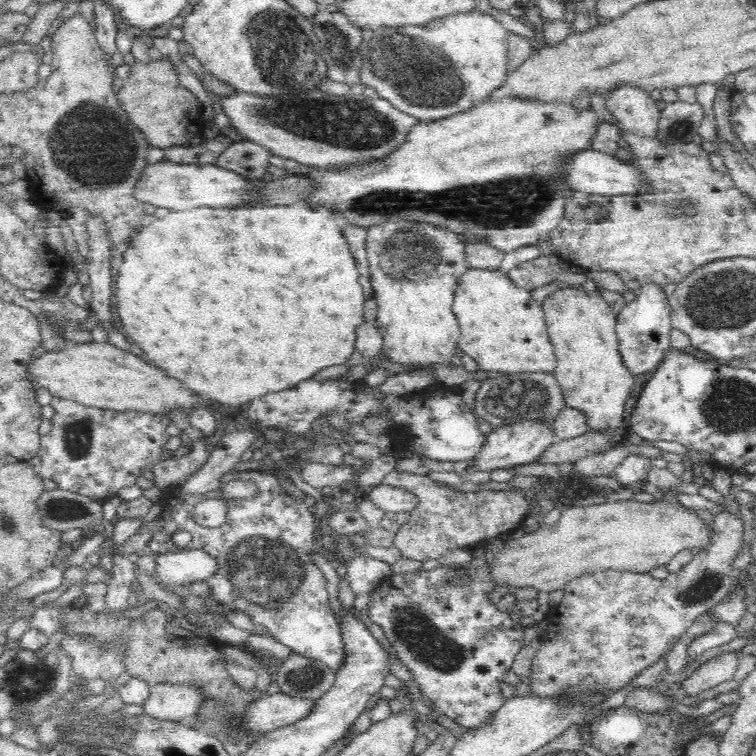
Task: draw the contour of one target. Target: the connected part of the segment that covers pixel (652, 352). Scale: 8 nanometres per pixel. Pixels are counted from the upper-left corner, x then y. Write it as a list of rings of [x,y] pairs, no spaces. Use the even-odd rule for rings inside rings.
[[[646,281],[634,290],[634,300],[617,316],[615,331],[619,340],[621,359],[634,380],[657,370],[670,347],[670,330],[672,330],[672,305],[664,285],[658,281]]]

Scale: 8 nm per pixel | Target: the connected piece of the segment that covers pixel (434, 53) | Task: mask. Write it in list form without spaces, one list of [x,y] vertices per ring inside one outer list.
[[[476,12],[472,14],[455,14],[451,17],[440,18],[439,21],[430,22],[428,26],[372,26],[372,25],[360,25],[359,31],[361,39],[357,48],[357,55],[361,58],[361,65],[359,68],[360,83],[366,88],[374,88],[376,96],[384,99],[384,101],[390,102],[392,107],[396,110],[400,110],[400,113],[408,115],[408,117],[416,119],[419,123],[430,123],[434,121],[440,121],[444,118],[452,117],[453,115],[464,112],[464,110],[470,110],[476,102],[476,106],[493,101],[492,96],[494,92],[498,92],[500,88],[506,86],[509,80],[508,74],[508,54],[507,47],[507,35],[508,31],[504,28],[502,23],[494,19],[492,15],[484,12]]]

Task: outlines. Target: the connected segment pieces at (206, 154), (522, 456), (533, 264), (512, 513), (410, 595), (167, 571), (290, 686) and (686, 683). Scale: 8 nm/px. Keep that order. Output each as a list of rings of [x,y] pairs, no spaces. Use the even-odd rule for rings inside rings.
[[[226,137],[203,139],[202,144],[194,147],[176,146],[164,151],[162,162],[170,164],[195,164],[206,166],[214,164],[229,145]]]
[[[520,422],[512,426],[494,428],[486,436],[482,448],[472,458],[472,462],[468,462],[466,472],[494,472],[522,464],[534,464],[549,446],[552,446],[551,430],[541,422]]]
[[[554,253],[551,255],[537,256],[532,260],[517,264],[511,268],[506,276],[517,286],[526,290],[534,290],[535,288],[544,288],[550,282],[560,280],[566,283],[582,284],[586,276],[585,271],[576,273],[562,268],[565,260],[561,256]]]
[[[395,468],[381,482],[407,490],[417,498],[417,505],[410,511],[409,520],[400,526],[394,540],[394,548],[398,547],[402,556],[408,559],[438,561],[456,550],[473,551],[483,542],[490,542],[502,534],[510,537],[517,528],[529,522],[527,499],[511,489],[463,492],[440,486],[428,475],[402,472]]]
[[[473,559],[471,562],[463,564],[452,563],[448,564],[448,566],[440,565],[438,568],[434,568],[434,570],[420,569],[408,575],[393,574],[387,580],[384,580],[376,591],[370,591],[368,605],[365,608],[368,618],[384,631],[386,639],[390,641],[392,648],[394,648],[395,656],[402,662],[402,666],[410,672],[413,682],[417,685],[421,694],[428,698],[429,704],[444,715],[450,717],[454,722],[466,728],[479,725],[488,720],[504,704],[504,698],[500,692],[500,680],[503,679],[507,672],[510,672],[516,654],[520,652],[520,649],[524,645],[525,628],[512,613],[504,614],[499,608],[499,604],[496,604],[492,600],[492,594],[496,592],[497,584],[493,576],[493,566],[491,566],[491,563],[488,563],[484,559]]]
[[[184,548],[174,553],[157,554],[156,556],[158,573],[166,583],[170,584],[171,588],[173,584],[185,585],[188,588],[191,583],[210,581],[222,569],[222,564],[204,549]]]
[[[293,653],[281,662],[280,672],[274,676],[280,693],[316,701],[332,688],[335,674],[321,662]]]
[[[736,652],[720,654],[700,665],[690,676],[679,682],[681,693],[686,697],[698,697],[724,680],[734,679],[737,660]]]

